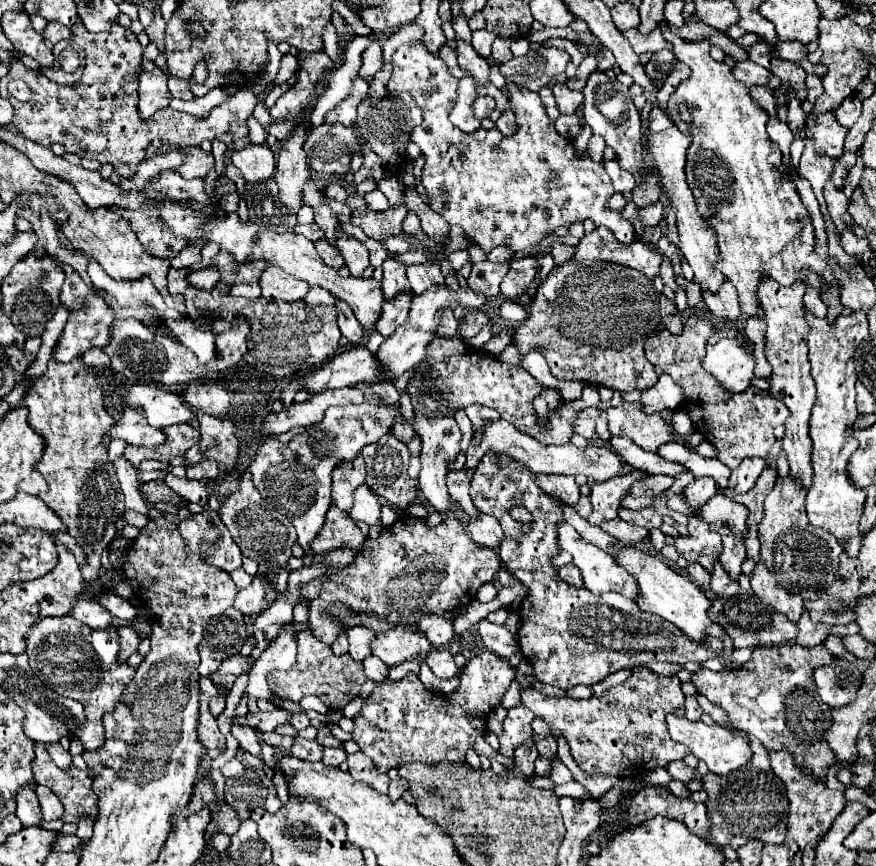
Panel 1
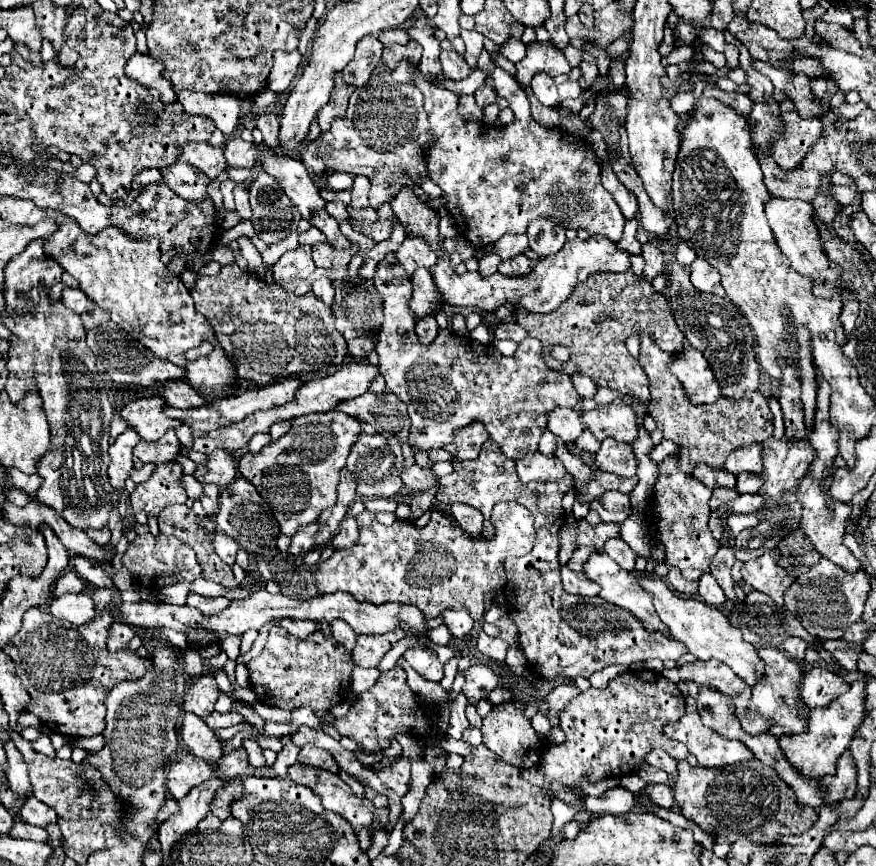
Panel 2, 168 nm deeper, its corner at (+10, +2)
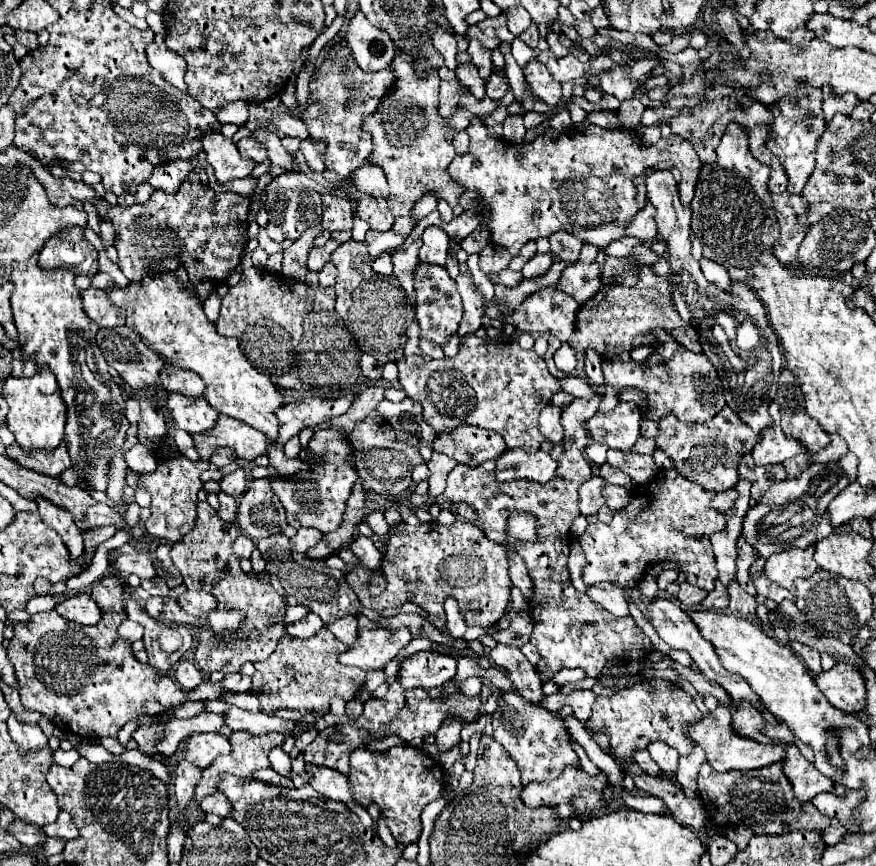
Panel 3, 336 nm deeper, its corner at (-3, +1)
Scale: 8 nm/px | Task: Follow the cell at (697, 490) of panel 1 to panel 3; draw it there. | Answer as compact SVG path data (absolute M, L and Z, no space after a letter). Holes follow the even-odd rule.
M673 470L669 476L663 476L661 472L653 482L635 486L631 496L631 504L621 512L615 512L609 524L593 522L579 536L579 544L587 556L583 572L585 584L613 582L621 588L637 586L647 564L671 560L687 574L687 582L711 592L717 568L709 536L725 530L725 516L711 508L715 492L705 490L701 484L691 482Z

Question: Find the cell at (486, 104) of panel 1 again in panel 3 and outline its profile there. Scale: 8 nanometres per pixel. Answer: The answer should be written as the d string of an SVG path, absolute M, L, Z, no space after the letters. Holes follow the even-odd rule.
M493 72L487 78L487 96L493 100L501 100L505 96L505 92L507 92L507 78L503 74Z

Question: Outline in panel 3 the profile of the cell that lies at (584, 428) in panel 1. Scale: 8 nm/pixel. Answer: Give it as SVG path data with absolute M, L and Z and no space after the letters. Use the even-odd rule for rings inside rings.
M547 404L543 408L543 414L539 416L539 428L543 430L545 438L551 442L563 440L563 426L561 426L561 408Z

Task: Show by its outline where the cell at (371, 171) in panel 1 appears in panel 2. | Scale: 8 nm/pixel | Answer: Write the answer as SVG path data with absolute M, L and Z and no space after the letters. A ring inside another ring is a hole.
M358 175L354 179L354 187L352 187L352 201L350 205L354 209L360 209L360 207L368 207L368 191L370 191L370 183L366 177Z

